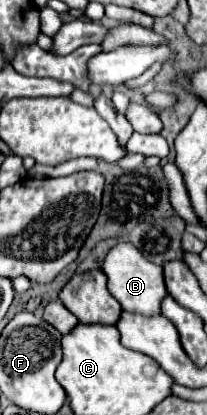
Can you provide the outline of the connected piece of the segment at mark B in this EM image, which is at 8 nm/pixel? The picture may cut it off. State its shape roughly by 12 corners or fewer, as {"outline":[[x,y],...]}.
{"outline":[[132,243],[102,265],[124,311],[154,317],[168,291],[164,269]]}

